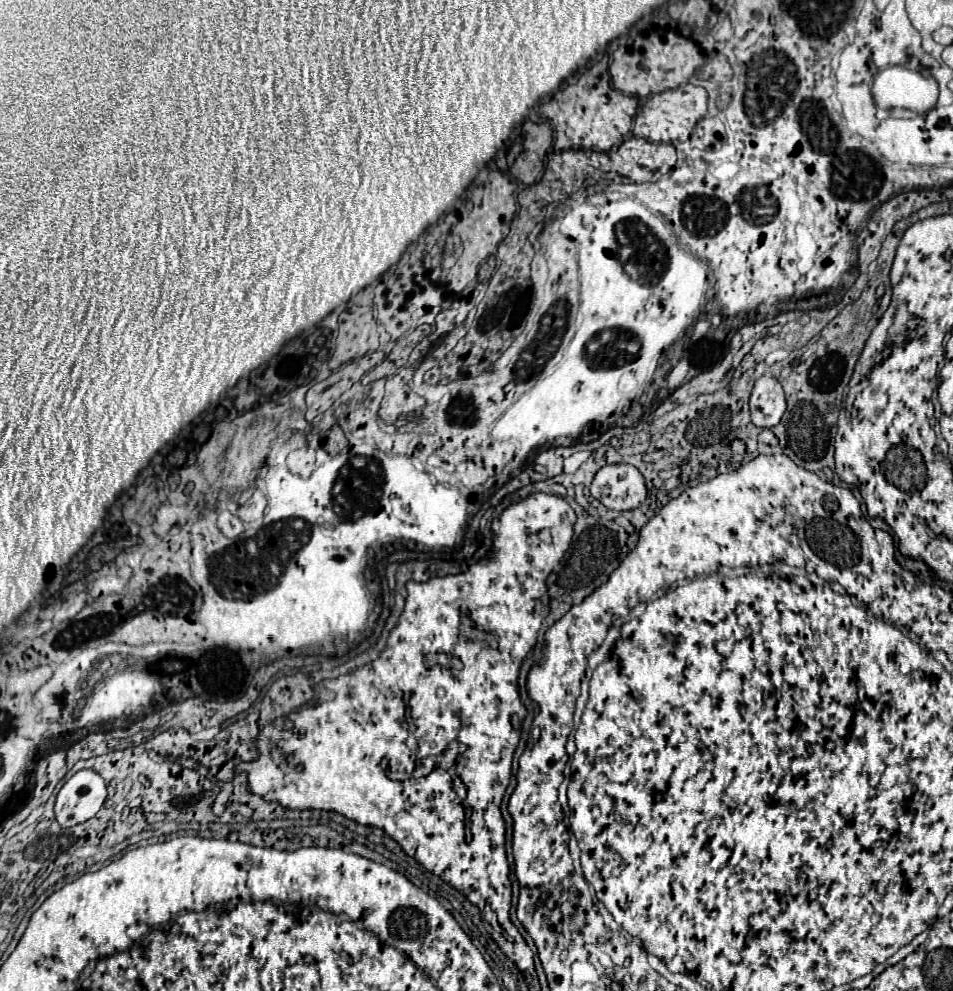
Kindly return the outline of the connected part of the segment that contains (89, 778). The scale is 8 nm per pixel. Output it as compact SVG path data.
M81 770L73 774L57 794L55 820L63 828L77 826L93 818L107 798L103 778L95 770Z

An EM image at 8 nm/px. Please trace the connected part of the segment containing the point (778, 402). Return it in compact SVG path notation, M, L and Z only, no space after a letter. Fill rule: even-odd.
M763 374L751 392L749 398L751 422L759 428L777 426L785 412L785 394L779 380L771 374Z

